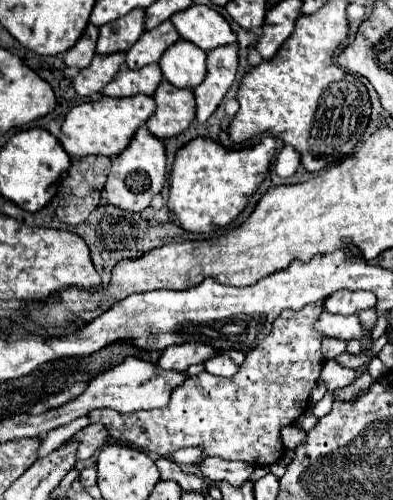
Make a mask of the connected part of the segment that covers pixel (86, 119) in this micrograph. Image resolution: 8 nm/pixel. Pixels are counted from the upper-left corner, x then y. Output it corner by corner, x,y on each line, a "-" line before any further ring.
133,95
123,99
101,97
99,101
87,101
83,105
73,107
63,125
59,141
63,149
71,157
87,157
87,155
105,155
117,157
133,139
135,131
147,123
147,119
155,113
155,99
149,95

